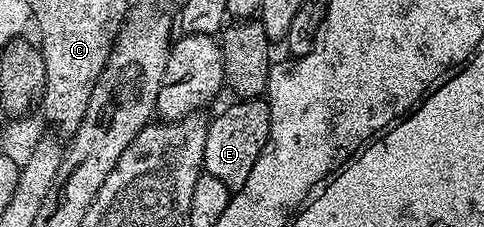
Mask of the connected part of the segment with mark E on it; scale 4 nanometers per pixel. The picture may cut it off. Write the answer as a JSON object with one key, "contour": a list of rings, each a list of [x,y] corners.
{"contour":[[[236,99],[231,103],[233,105],[226,106],[216,118],[208,121],[203,172],[214,175],[214,179],[235,191],[246,183],[254,159],[258,159],[270,135],[270,107],[264,99]]]}

